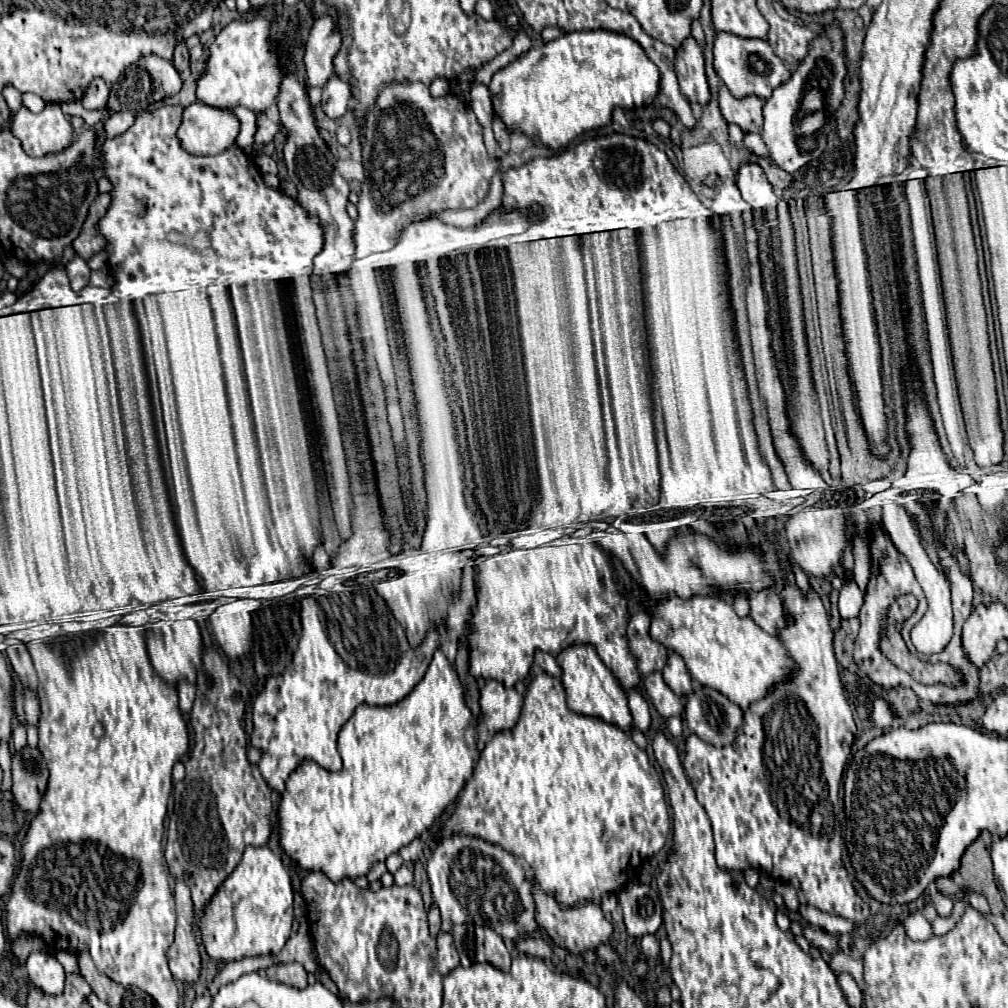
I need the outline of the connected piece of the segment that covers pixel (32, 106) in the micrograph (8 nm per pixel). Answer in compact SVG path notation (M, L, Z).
M30 92L22 94L22 104L24 104L28 110L32 110L32 112L40 112L40 110L46 106L46 104L44 104L44 100L42 100L40 96L30 94Z

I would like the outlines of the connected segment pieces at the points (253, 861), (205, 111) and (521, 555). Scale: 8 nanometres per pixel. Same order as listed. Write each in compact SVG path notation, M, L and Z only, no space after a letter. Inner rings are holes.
M248 846L244 850L242 860L234 868L234 872L220 884L214 896L204 906L204 912L198 914L202 942L206 954L222 964L242 960L246 956L260 956L260 954L278 954L286 944L294 920L292 912L292 884L290 876L282 864L282 860L268 848L268 846Z
M194 102L184 108L176 136L186 152L194 156L216 156L234 146L238 130L238 118L230 110Z
M554 528L518 536L512 540L510 552L478 562L478 602L470 612L466 622L468 634L464 636L474 678L492 678L512 688L518 680L526 678L536 648L556 656L570 644L594 644L622 688L638 684L638 664L634 664L630 648L626 648L626 596L620 592L606 554L598 552L598 544L586 542L588 534L579 536L577 531L569 537L572 532L572 528ZM552 540L556 540L556 546L544 546Z

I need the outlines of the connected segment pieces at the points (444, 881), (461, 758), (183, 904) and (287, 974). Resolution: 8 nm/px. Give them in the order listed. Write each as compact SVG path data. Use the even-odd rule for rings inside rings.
M454 834L450 838L444 838L434 849L432 858L426 864L434 902L438 904L442 914L442 932L450 932L454 922L466 922L470 912L474 924L488 926L494 932L498 932L502 938L518 940L522 934L524 936L534 934L538 928L534 924L534 900L530 894L530 882L526 878L518 878L518 870L522 876L522 868L524 866L498 844L490 844L482 838L464 836L464 834ZM476 866L478 866L478 874L476 874ZM490 872L492 872L492 882L488 882Z
M442 650L434 652L434 658L424 674L424 678L416 684L416 688L400 702L390 704L390 706L368 706L360 704L354 712L354 716L342 726L342 732L338 734L338 750L344 760L340 772L329 772L320 767L312 760L304 760L286 780L286 790L282 792L282 798L278 802L278 844L284 848L284 852L300 864L300 868L306 870L320 870L324 872L332 882L340 882L344 878L358 878L366 876L376 862L384 862L390 854L398 852L400 848L408 846L414 838L422 836L434 822L440 818L440 814L446 810L450 802L456 800L458 792L464 788L466 780L472 776L476 760L478 760L478 750L476 750L476 718L464 704L464 692L458 682L456 670L450 666Z
M174 882L174 898L176 898L176 938L174 944L168 948L166 958L170 964L170 972L180 982L192 984L200 976L200 954L198 944L192 932L192 900L190 888L182 882Z
M288 962L288 964L274 964L266 968L266 974L270 980L278 980L284 984L292 984L296 988L306 988L306 970L298 962Z

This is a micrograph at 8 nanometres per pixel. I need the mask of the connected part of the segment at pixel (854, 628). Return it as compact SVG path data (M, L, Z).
M842 620L840 628L834 632L834 652L838 663L853 673L857 673L858 667L853 660L856 636L859 632L859 620Z

